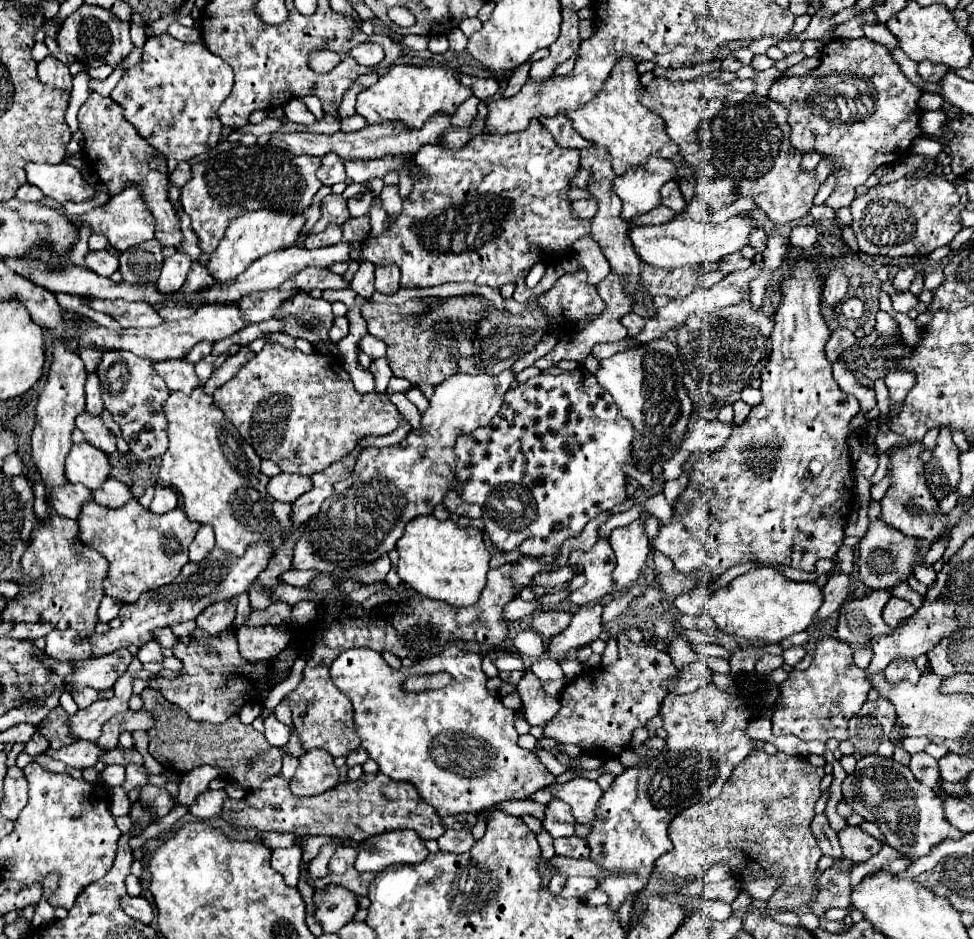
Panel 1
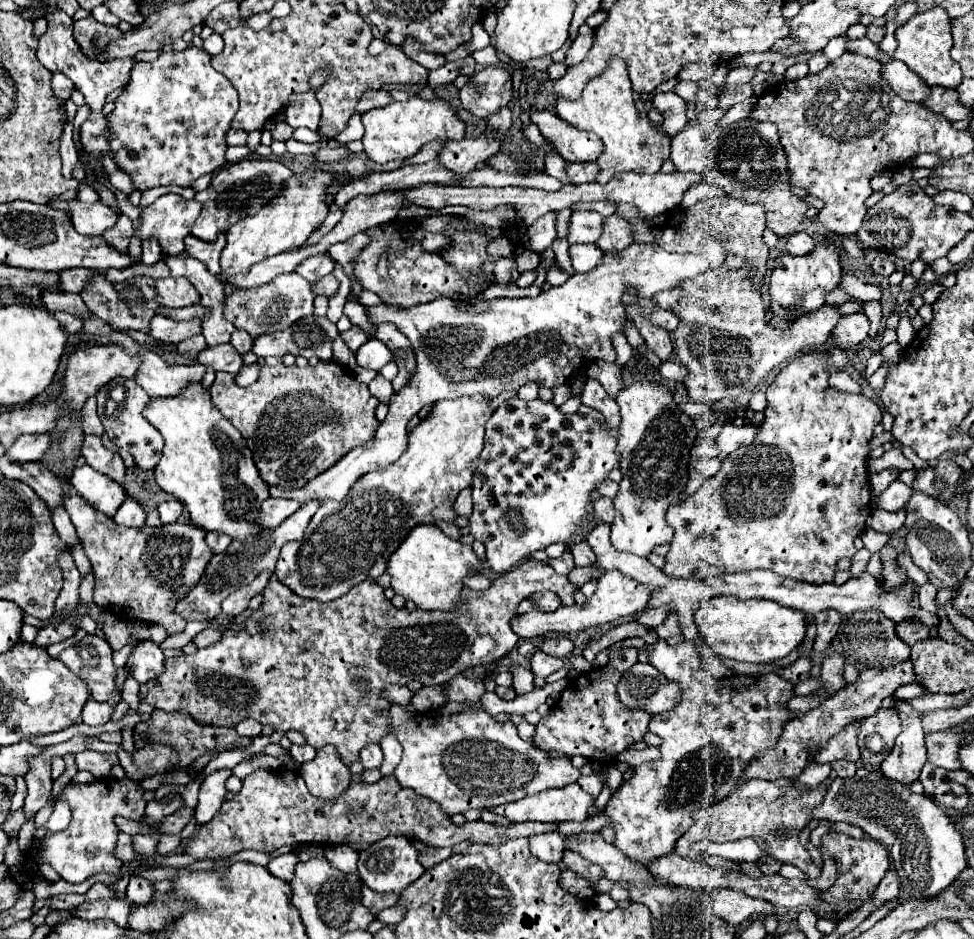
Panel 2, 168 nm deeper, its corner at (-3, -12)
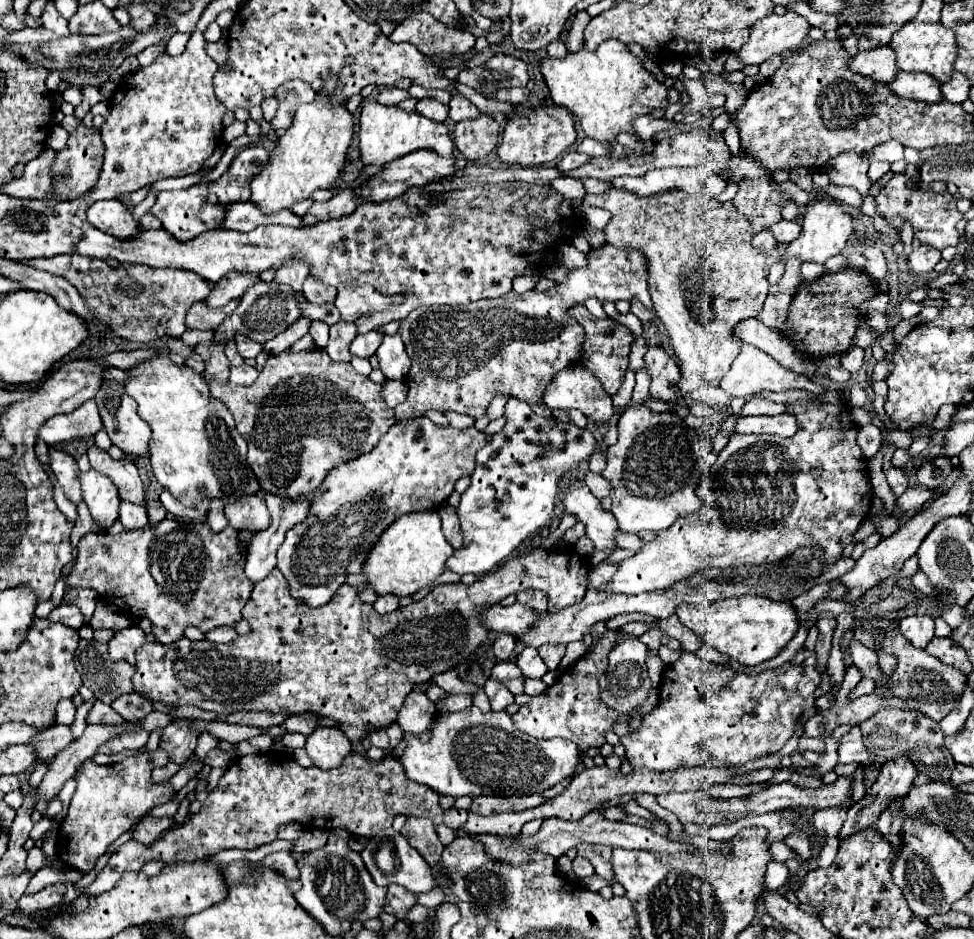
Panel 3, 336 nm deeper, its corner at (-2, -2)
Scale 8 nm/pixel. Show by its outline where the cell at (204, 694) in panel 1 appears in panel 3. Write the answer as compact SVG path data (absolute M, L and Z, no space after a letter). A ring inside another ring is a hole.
M534 549L532 553L510 557L500 569L480 577L474 585L436 585L422 601L398 607L398 611L388 615L376 613L370 603L360 599L360 591L348 583L344 583L324 607L314 609L306 603L296 603L288 591L284 575L278 569L272 569L264 581L254 585L254 591L244 605L242 617L250 623L246 635L238 635L238 639L230 643L212 643L206 639L190 641L186 637L172 645L144 643L136 653L136 673L132 677L134 691L164 705L196 705L214 711L216 715L230 715L236 711L286 711L288 715L312 713L336 721L336 727L344 731L352 743L360 743L366 733L384 729L396 721L404 697L418 683L430 681L434 675L456 667L484 645L488 629L482 623L482 615L504 597L524 589L540 589L552 599L552 611L560 611L584 599L588 560L576 551L570 551L570 555L564 551L550 552L552 550Z

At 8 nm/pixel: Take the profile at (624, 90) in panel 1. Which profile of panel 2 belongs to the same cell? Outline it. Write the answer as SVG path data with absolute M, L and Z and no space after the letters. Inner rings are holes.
M613 57L605 71L597 77L593 77L579 99L575 101L567 101L563 97L557 99L557 115L567 121L569 125L573 125L575 129L581 131L591 131L595 133L603 145L605 145L605 153L597 159L599 165L599 173L597 173L597 183L607 183L613 179L613 175L621 173L621 171L633 171L633 173L657 173L661 169L663 159L669 157L669 145L671 145L671 137L663 135L659 131L653 131L653 123L649 121L649 117L643 117L637 107L635 107L635 99L633 99L633 89L631 89L631 81L627 75L627 65L625 61Z

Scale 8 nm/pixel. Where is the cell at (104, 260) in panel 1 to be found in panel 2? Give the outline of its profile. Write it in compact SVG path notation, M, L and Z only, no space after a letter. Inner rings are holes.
M85 269L59 271L59 289L63 293L79 293L93 275L97 275L97 271L85 271Z

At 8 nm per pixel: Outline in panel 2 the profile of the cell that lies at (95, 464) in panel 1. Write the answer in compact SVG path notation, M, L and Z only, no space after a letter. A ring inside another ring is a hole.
M89 465L75 467L71 475L71 485L81 493L89 503L95 505L97 511L105 513L107 517L113 517L119 509L119 505L125 501L125 491L121 485L117 485L113 479L97 473Z

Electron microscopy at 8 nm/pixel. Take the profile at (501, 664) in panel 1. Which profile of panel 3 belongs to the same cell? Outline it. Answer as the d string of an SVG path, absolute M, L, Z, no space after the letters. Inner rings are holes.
M502 661L502 663L496 663L494 669L492 669L492 679L496 681L504 681L504 679L514 679L514 677L520 677L520 669L516 667L514 661Z

